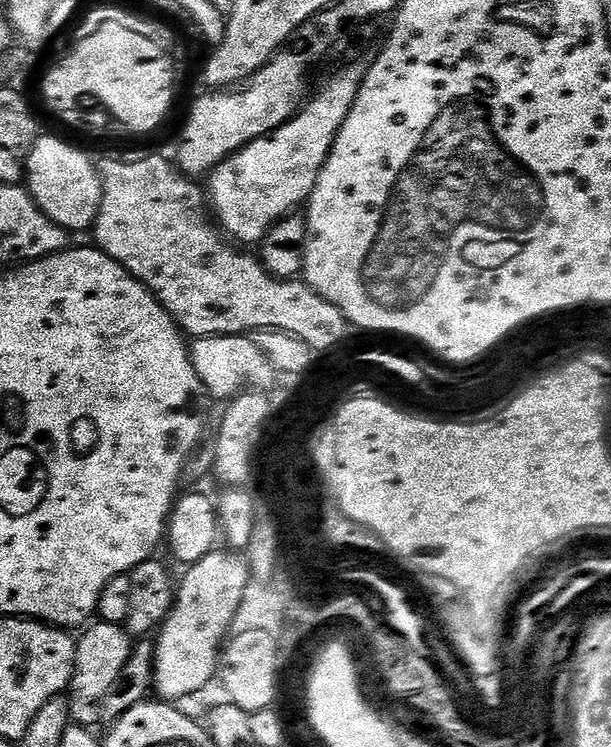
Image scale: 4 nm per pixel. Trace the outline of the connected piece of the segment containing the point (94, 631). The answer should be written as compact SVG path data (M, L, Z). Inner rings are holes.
M103 622L89 623L80 634L76 640L74 674L66 693L68 714L73 725L95 729L104 715L106 694L110 694L114 682L118 682L118 674L122 674L122 666L126 666L132 654L134 640L128 635L127 627Z

